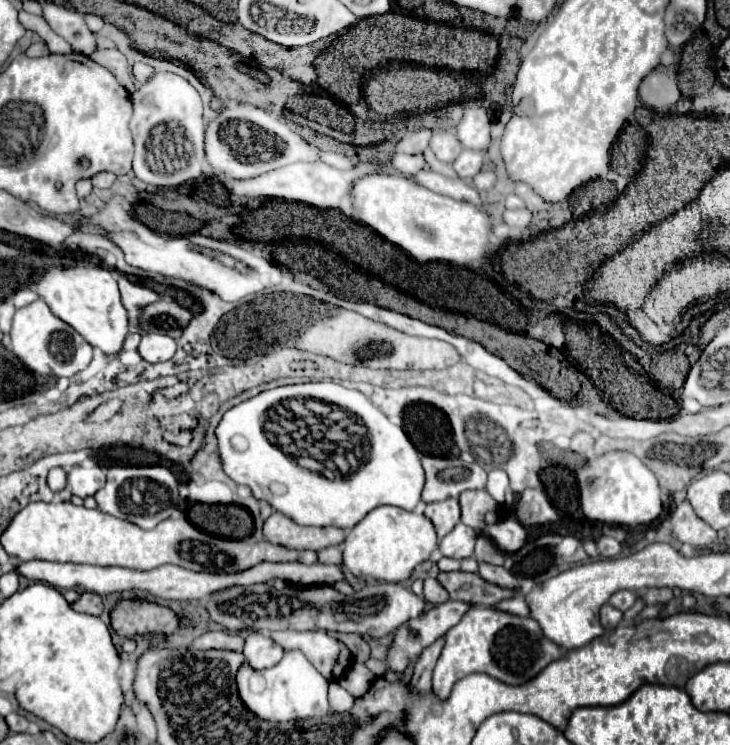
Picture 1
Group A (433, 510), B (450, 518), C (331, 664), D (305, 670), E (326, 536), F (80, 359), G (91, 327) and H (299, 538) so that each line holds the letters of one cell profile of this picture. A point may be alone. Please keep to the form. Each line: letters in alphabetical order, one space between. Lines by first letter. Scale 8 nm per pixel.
A B
C
D
E H
F
G

